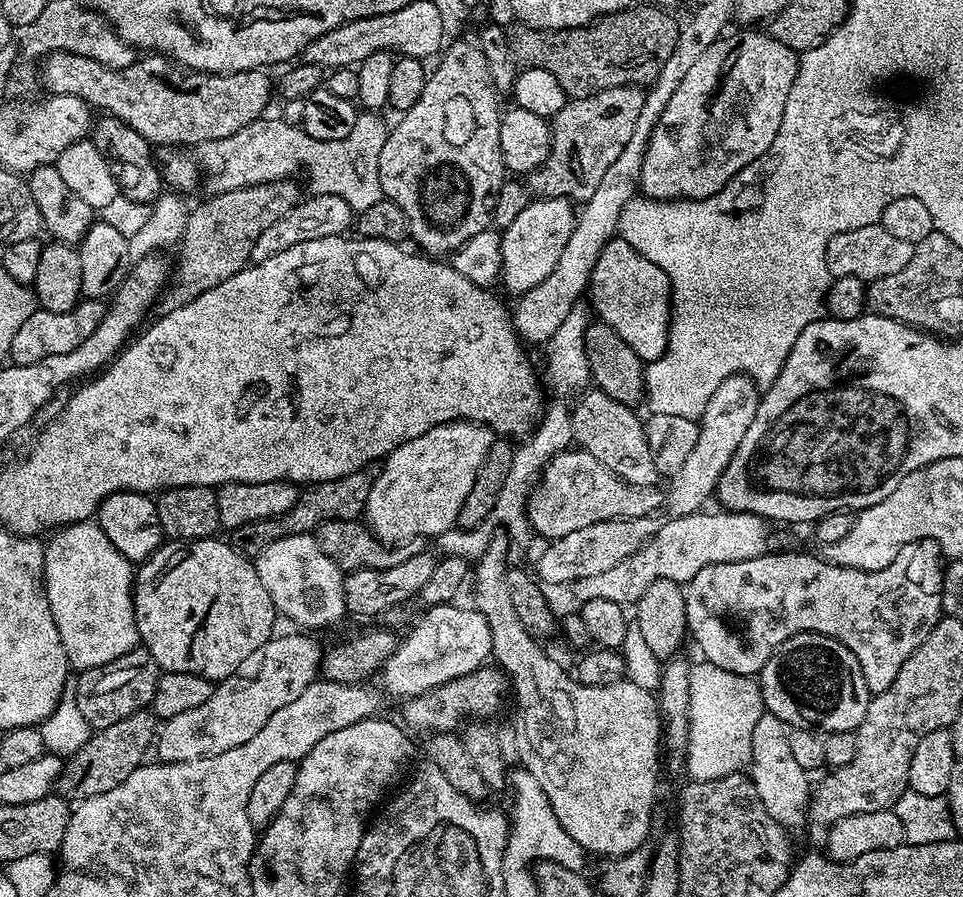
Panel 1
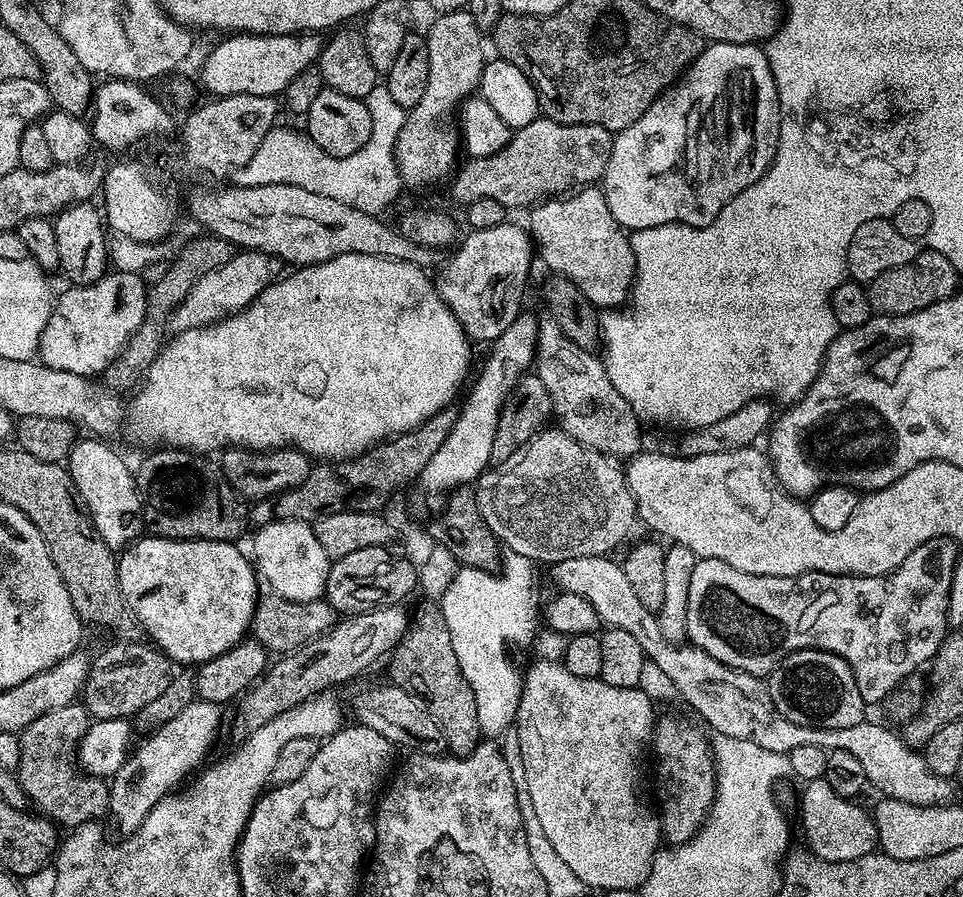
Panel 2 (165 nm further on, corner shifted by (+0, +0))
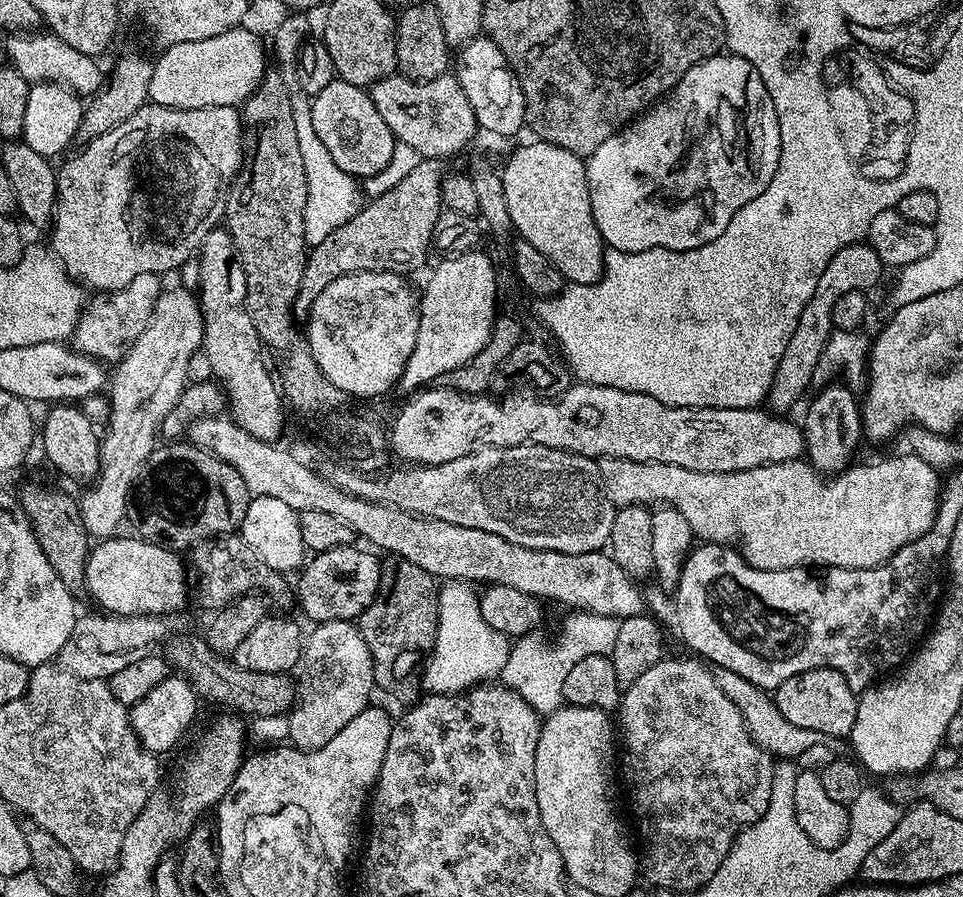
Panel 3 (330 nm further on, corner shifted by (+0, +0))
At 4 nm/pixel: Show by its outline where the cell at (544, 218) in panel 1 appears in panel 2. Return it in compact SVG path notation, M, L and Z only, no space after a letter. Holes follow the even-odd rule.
M511 222L499 224L490 230L472 230L467 234L469 236L459 241L458 247L451 253L453 256L445 262L444 269L443 264L439 269L440 280L435 281L436 291L440 293L442 302L446 302L454 318L458 318L469 341L491 342L497 340L502 330L506 330L506 326L510 326L510 322L514 322L514 318L522 311L520 303L524 300L524 291L528 288L528 275L532 272L534 241L527 227L519 228Z

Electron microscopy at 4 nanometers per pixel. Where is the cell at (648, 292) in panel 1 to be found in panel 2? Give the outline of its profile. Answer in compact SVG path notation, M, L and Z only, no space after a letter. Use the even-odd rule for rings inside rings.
M584 186L563 198L549 198L535 205L530 215L534 248L539 259L540 256L544 259L549 273L570 278L570 282L574 282L574 286L578 286L578 290L582 290L584 297L598 310L619 309L629 299L636 278L632 242L629 233L620 227L614 214L610 214L610 206L606 206L606 198L599 187Z

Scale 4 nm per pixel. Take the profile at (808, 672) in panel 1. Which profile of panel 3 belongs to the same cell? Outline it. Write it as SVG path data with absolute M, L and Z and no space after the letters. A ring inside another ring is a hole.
M815 668L806 670L802 674L794 674L794 678L786 678L774 690L774 699L778 710L782 710L786 722L794 722L794 726L802 726L802 730L814 730L825 738L832 736L851 737L854 718L858 714L858 693L850 690L846 678L838 670L833 668Z

